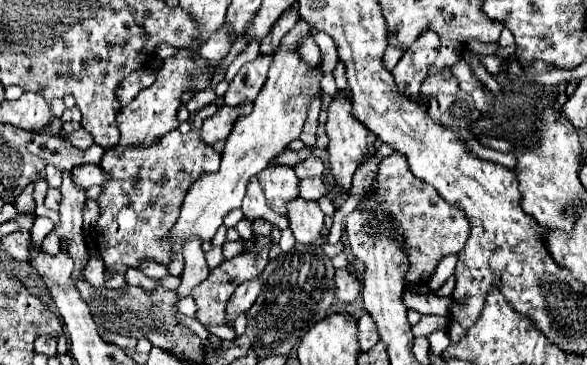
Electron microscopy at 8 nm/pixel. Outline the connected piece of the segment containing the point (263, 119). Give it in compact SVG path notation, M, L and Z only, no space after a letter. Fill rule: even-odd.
M298 21L296 27L282 39L282 47L272 57L268 79L254 101L252 113L246 117L240 117L230 137L226 139L220 171L200 177L188 191L182 203L180 219L172 227L172 233L170 233L170 241L174 243L174 251L176 251L172 263L168 265L170 275L180 275L184 269L184 259L182 259L184 243L190 241L192 237L202 237L202 241L212 239L216 229L222 225L224 215L242 205L248 179L260 173L282 151L286 151L290 141L300 137L300 131L308 113L308 101L314 97L316 89L320 89L320 79L322 79L320 69L310 71L304 65L304 61L296 57L298 41L304 37L304 33L314 33L314 29L312 25L304 25L304 21Z

